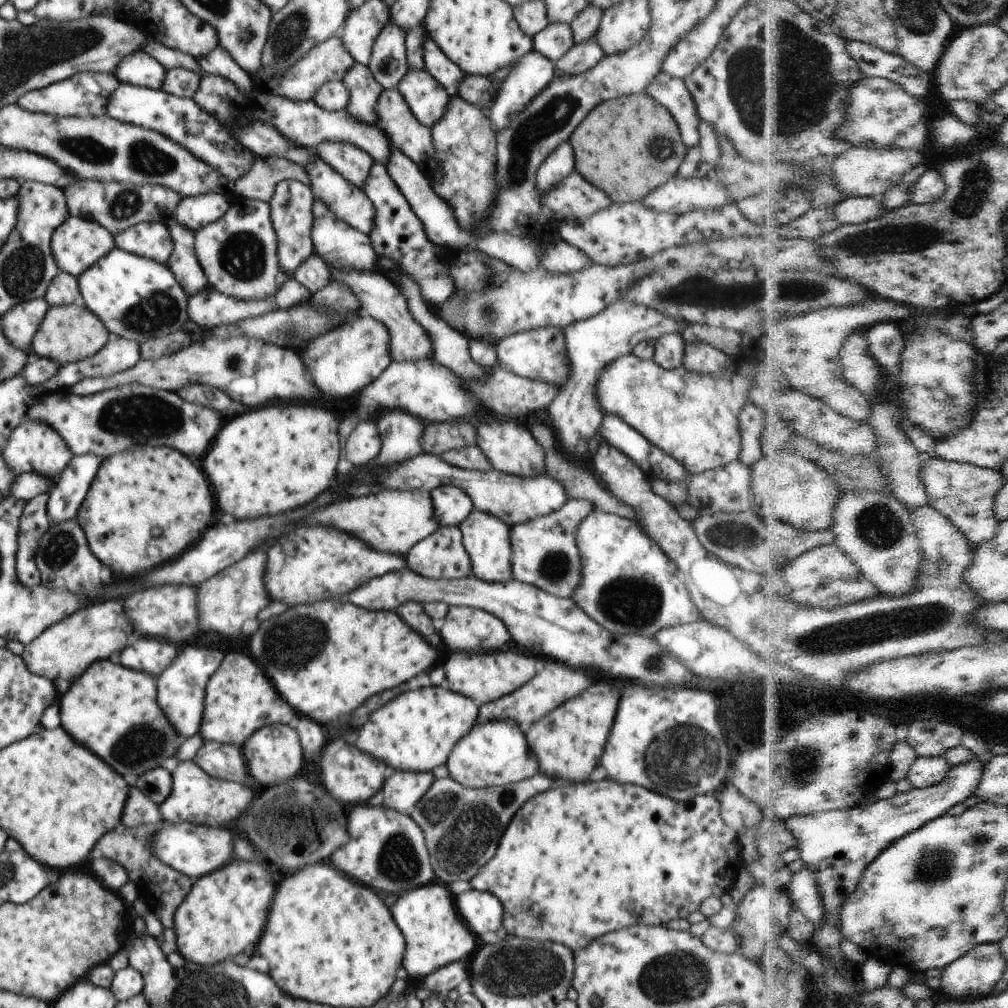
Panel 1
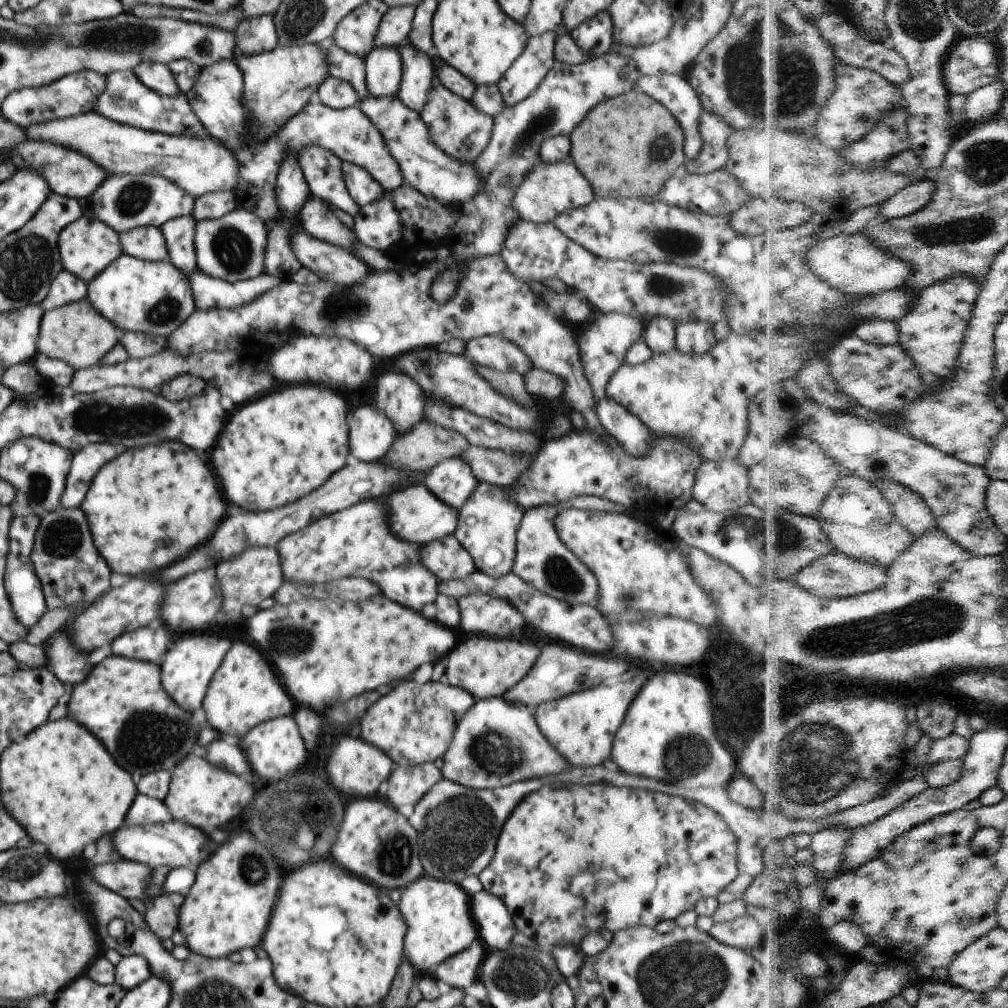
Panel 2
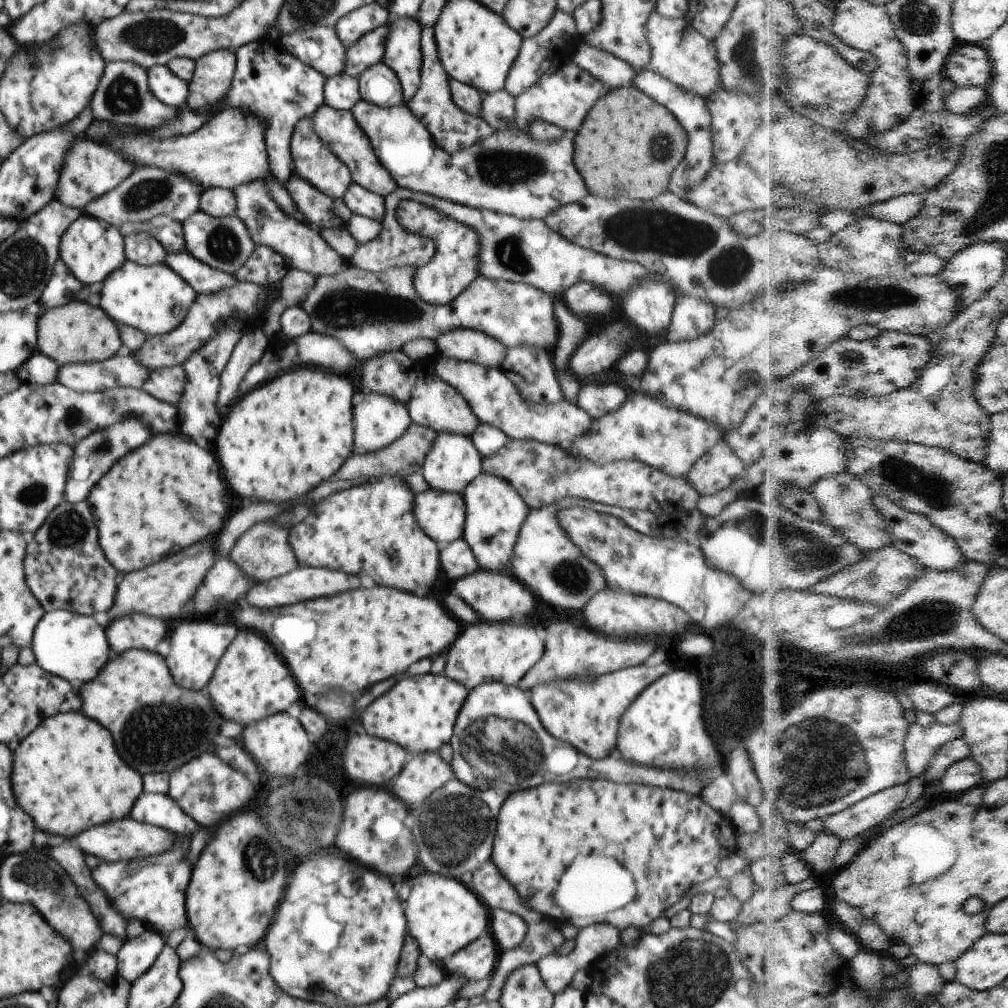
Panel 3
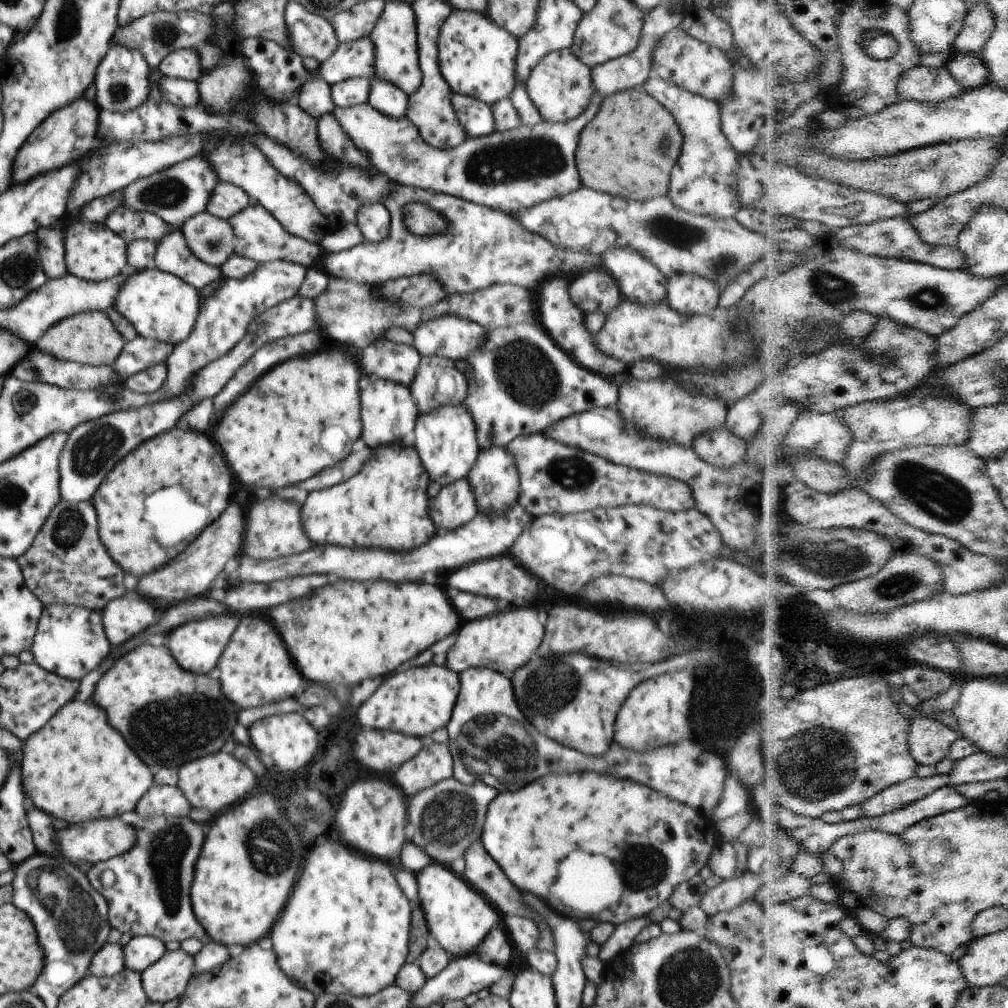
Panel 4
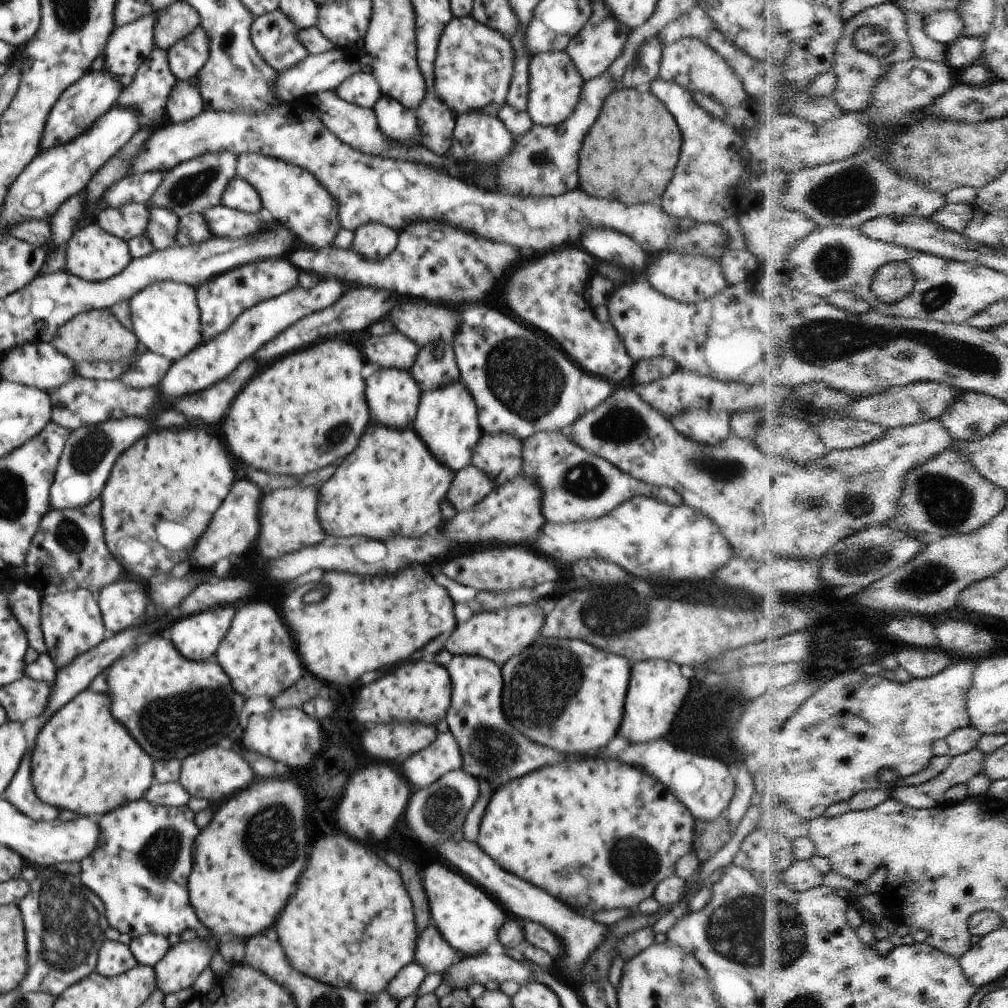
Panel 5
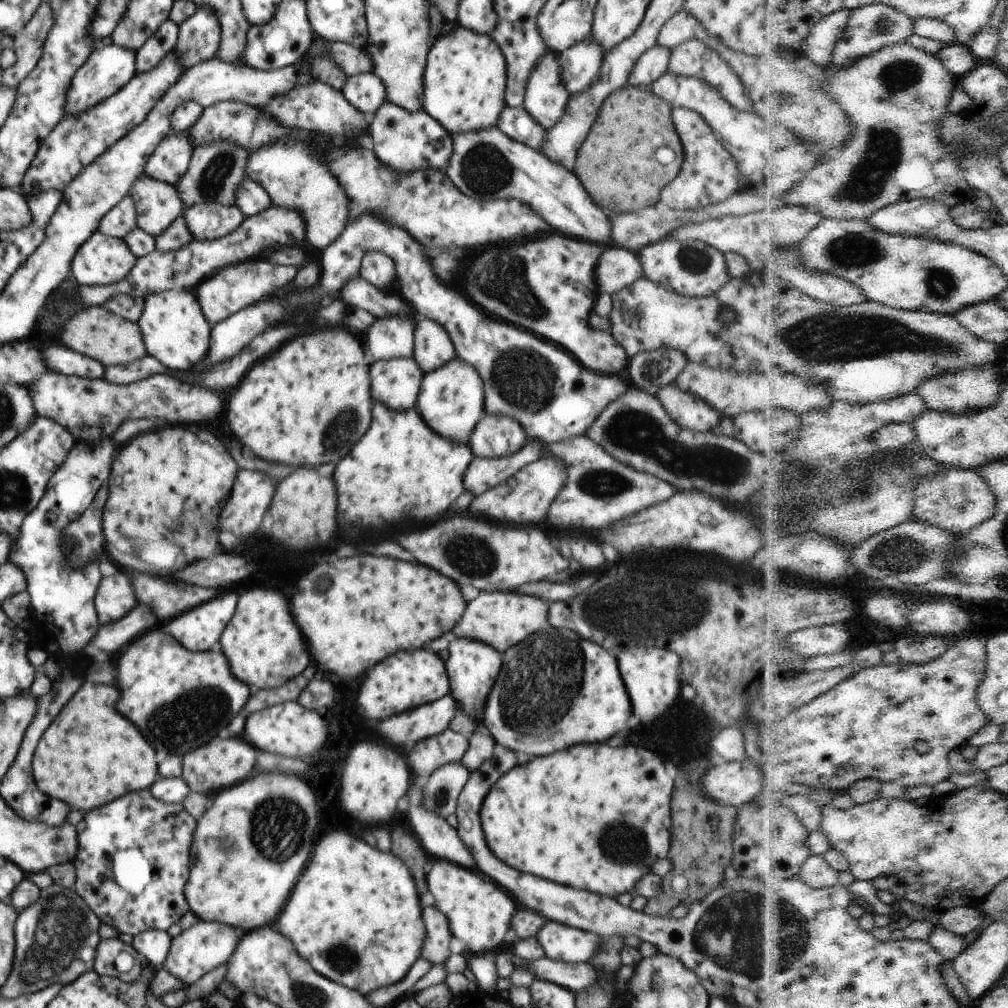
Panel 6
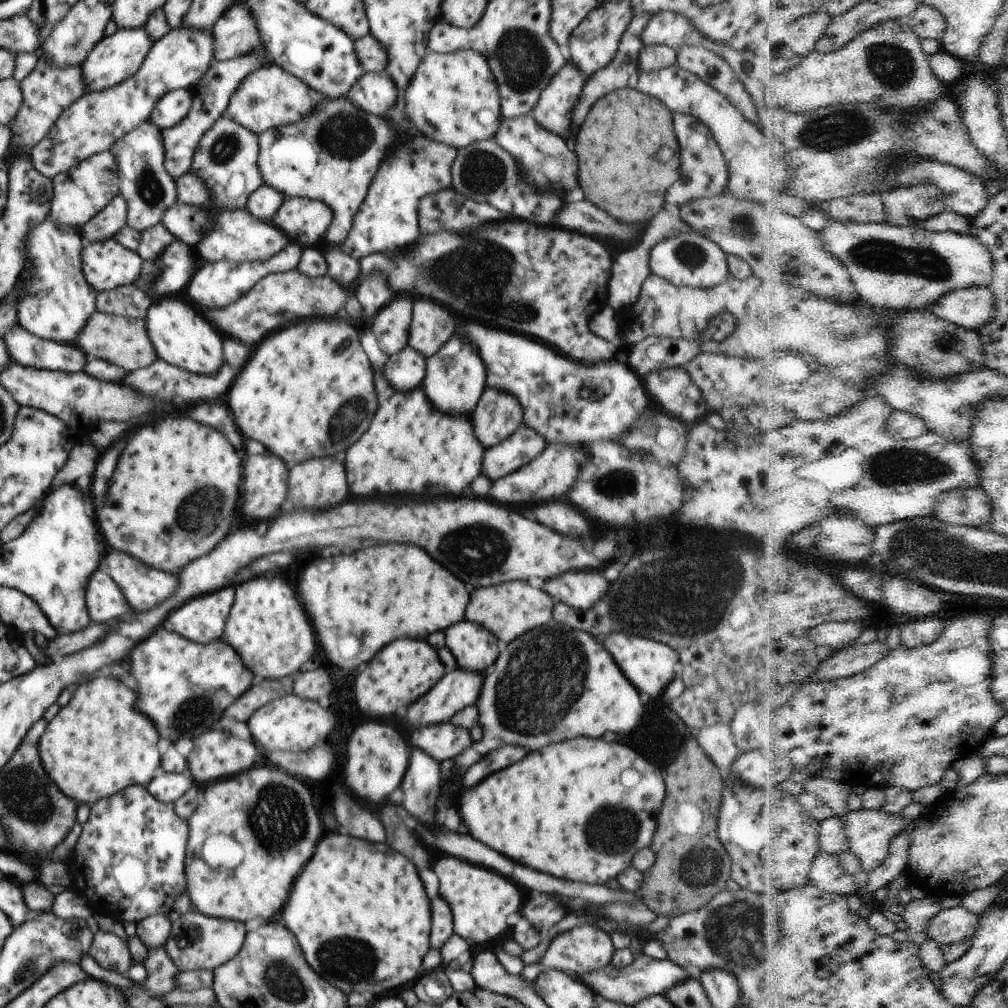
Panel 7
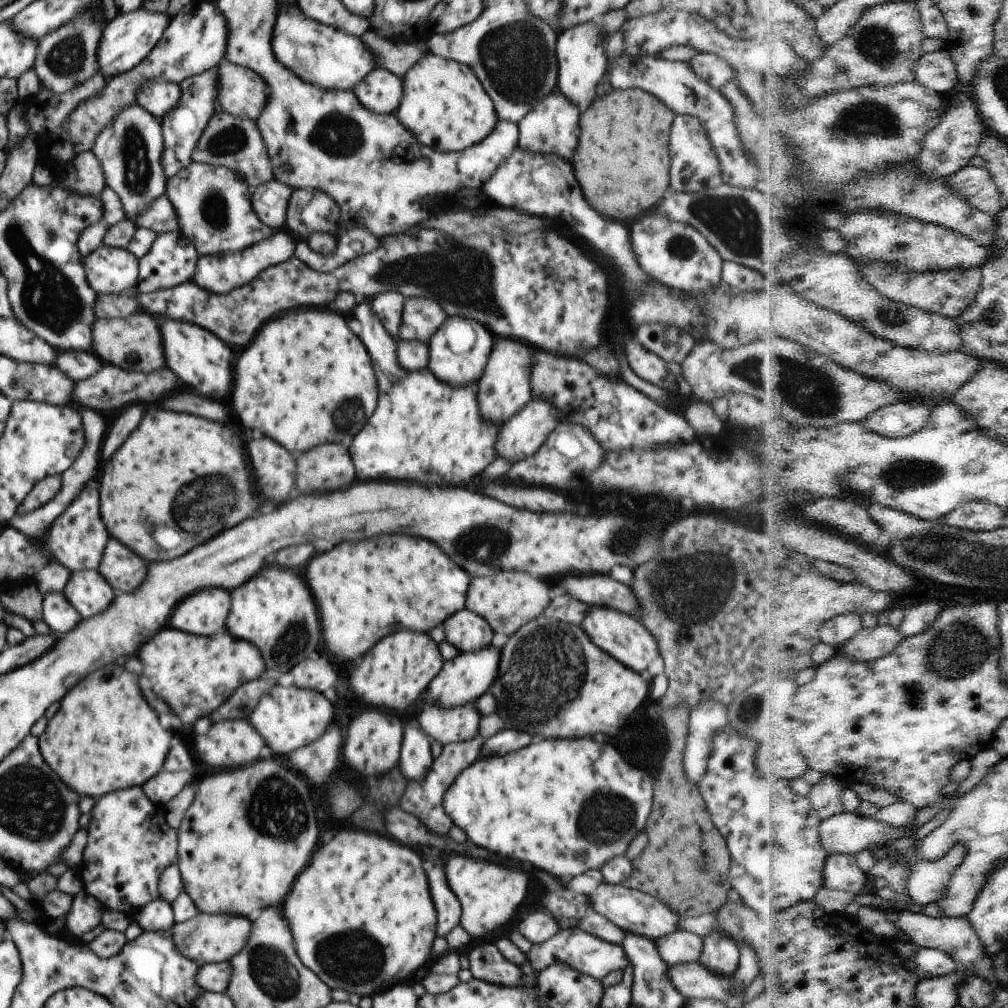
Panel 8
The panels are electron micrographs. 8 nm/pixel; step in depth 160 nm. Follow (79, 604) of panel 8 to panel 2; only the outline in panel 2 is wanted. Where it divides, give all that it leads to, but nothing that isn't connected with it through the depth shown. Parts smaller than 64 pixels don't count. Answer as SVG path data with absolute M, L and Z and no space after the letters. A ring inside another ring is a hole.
M158 623L124 633L112 641L114 655L160 665L172 643L168 630Z

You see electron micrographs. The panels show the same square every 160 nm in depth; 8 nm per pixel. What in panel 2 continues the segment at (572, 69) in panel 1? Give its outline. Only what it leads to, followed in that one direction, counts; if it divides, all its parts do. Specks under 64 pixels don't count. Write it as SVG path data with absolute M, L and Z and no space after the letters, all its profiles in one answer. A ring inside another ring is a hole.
M607 11L579 24L570 34L588 57L606 54L614 43L613 22Z

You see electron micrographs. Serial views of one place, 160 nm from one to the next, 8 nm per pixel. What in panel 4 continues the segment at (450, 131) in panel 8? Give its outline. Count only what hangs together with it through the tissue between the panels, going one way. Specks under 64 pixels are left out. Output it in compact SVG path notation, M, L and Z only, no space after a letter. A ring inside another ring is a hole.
M452 8L437 38L441 75L454 93L492 103L509 97L515 87L518 39L484 13Z

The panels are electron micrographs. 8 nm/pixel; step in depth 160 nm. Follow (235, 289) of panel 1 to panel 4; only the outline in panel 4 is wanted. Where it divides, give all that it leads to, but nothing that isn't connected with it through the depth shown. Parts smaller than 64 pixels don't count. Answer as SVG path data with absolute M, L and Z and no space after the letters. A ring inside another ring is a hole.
M208 211L186 219L180 230L192 254L202 262L220 268L235 254L237 238L233 226Z

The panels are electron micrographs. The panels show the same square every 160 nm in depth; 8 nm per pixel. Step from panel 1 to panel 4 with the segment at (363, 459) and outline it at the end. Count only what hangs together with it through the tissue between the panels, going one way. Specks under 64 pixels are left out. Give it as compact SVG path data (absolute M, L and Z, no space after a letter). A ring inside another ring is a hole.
M371 379L368 386L362 390L362 440L373 449L382 446L398 444L403 441L408 445L413 444L413 432L419 415L415 401L409 387L385 381Z

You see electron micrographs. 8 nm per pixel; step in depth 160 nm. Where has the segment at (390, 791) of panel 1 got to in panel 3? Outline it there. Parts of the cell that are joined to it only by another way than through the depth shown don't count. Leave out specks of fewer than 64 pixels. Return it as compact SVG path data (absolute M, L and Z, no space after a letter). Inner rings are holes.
M439 752L414 754L394 778L392 794L410 809L422 804L452 777L452 767L442 760Z

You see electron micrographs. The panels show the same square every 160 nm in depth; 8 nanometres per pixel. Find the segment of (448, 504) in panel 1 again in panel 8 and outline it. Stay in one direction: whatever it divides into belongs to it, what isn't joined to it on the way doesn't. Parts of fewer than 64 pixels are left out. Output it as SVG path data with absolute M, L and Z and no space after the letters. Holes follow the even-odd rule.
M448 317L429 340L427 369L450 386L477 384L483 375L486 362L492 352L492 334L476 320L464 317Z

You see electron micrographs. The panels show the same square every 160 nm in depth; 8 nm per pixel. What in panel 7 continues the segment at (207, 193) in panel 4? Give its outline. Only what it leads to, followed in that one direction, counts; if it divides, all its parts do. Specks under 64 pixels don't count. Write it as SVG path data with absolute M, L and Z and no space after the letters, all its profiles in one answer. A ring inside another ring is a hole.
M224 114L202 135L191 170L207 185L216 205L222 209L244 209L248 197L264 184L257 165L259 152L258 134Z

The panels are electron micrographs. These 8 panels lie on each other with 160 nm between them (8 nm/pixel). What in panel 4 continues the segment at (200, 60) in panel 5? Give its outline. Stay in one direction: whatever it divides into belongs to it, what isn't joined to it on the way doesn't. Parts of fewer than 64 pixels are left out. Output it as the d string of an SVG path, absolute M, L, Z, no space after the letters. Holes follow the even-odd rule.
M182 49L168 53L168 56L159 64L158 69L162 75L189 81L197 81L203 74L196 49Z

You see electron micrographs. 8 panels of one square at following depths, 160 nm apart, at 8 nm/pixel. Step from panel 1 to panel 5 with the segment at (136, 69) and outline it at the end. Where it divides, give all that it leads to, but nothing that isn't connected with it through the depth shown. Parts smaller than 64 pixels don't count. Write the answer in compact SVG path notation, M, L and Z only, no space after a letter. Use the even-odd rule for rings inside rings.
M177 81L169 93L166 113L169 122L186 122L204 111L199 88L192 81Z

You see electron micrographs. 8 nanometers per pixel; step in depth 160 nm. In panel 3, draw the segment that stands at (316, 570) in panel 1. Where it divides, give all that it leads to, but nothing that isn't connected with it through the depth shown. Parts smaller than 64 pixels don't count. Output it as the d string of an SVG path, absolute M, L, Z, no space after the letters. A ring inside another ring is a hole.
M386 476L382 480L368 480L362 486L354 486L314 502L312 512L289 532L289 543L299 566L329 568L349 575L368 576L380 586L394 586L404 592L432 588L441 566L440 548L416 524L412 516L415 494L412 496L403 479Z

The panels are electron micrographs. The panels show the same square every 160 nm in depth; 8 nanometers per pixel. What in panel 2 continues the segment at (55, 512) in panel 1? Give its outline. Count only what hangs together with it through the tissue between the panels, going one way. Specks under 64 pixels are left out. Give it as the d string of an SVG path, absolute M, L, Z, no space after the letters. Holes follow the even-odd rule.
M94 443L73 453L60 506L65 509L80 509L96 473L114 459L120 450L112 443Z

